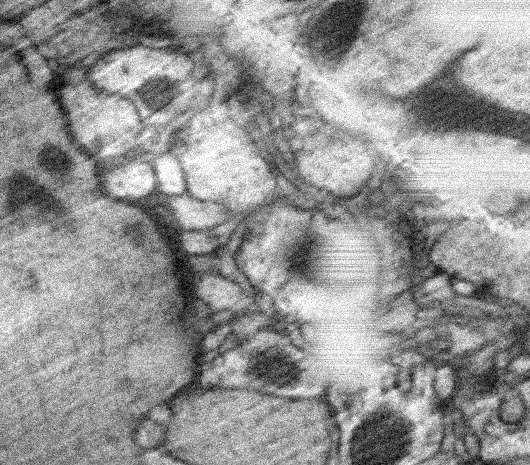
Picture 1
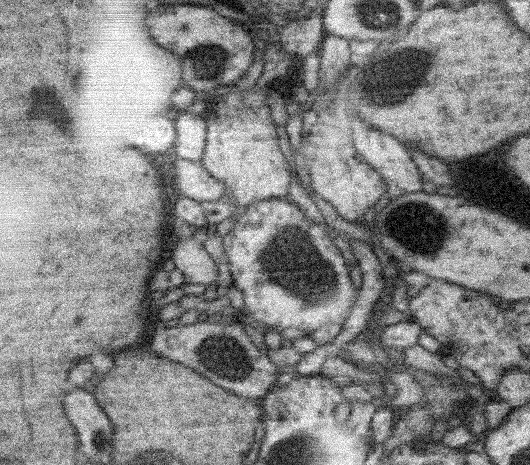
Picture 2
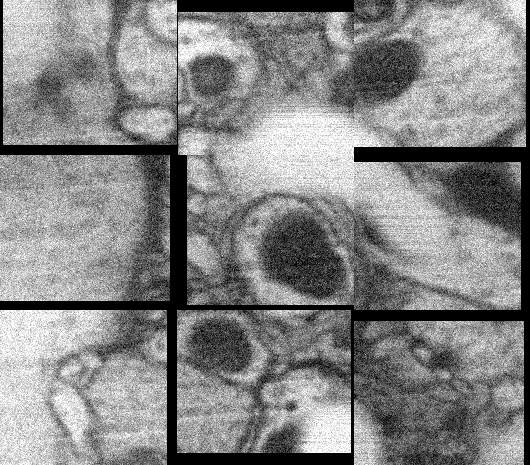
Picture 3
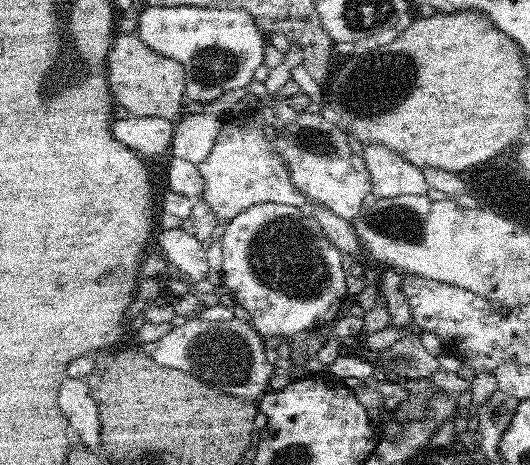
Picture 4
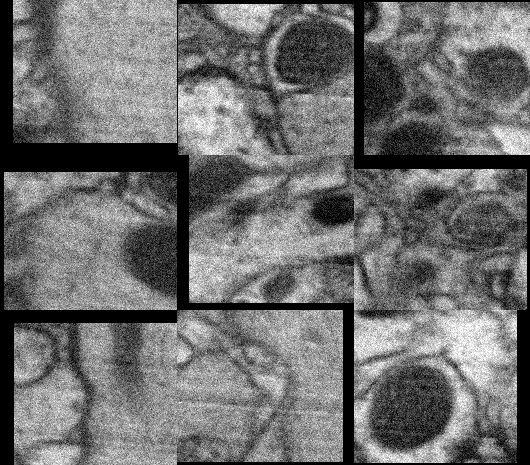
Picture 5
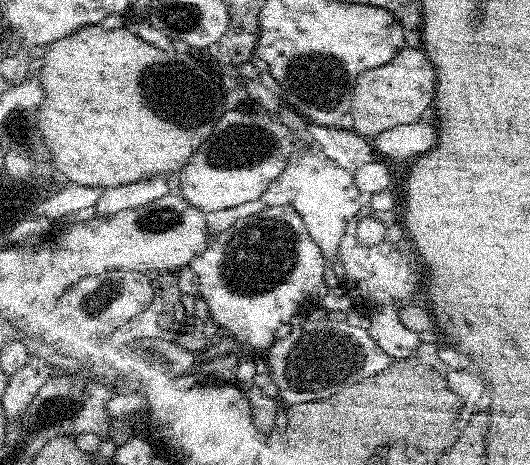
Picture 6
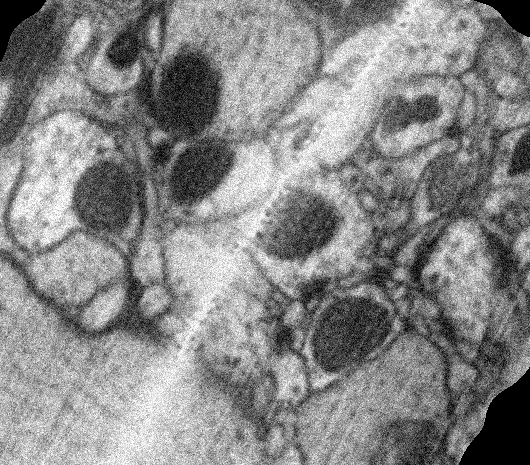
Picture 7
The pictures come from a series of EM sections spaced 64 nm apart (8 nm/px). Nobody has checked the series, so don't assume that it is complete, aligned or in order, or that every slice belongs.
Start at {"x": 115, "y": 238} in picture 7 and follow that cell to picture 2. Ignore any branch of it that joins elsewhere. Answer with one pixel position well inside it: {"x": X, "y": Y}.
{"x": 216, "y": 51}

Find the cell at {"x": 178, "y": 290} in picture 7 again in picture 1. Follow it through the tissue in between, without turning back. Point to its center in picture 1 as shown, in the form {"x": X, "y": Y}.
{"x": 220, "y": 159}

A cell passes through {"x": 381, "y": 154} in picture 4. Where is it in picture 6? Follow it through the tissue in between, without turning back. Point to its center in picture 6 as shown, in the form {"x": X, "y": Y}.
{"x": 116, "y": 199}

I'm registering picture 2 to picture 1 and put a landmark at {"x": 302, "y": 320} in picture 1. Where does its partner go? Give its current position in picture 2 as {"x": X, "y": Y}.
{"x": 267, "y": 321}

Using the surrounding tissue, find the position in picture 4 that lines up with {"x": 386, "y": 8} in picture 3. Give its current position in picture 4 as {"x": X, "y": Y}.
{"x": 390, "y": 17}

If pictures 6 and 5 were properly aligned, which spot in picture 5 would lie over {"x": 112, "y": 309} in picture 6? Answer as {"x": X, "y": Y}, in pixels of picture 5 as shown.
{"x": 292, "y": 298}

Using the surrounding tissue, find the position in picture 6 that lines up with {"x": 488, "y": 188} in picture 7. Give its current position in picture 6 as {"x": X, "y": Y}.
{"x": 110, "y": 393}

